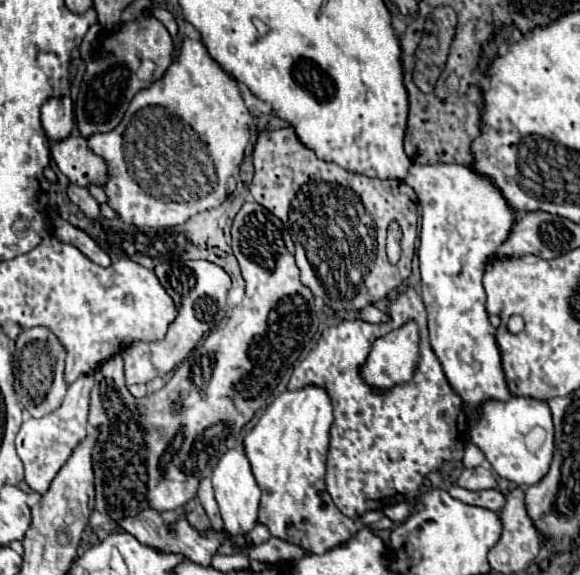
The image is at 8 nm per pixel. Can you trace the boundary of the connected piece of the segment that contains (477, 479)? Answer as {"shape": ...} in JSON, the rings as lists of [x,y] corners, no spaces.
{"shape":[[[477,466],[471,470],[465,468],[461,472],[457,484],[467,490],[487,490],[487,488],[495,488],[497,480],[495,480],[495,474],[487,466]]]}

